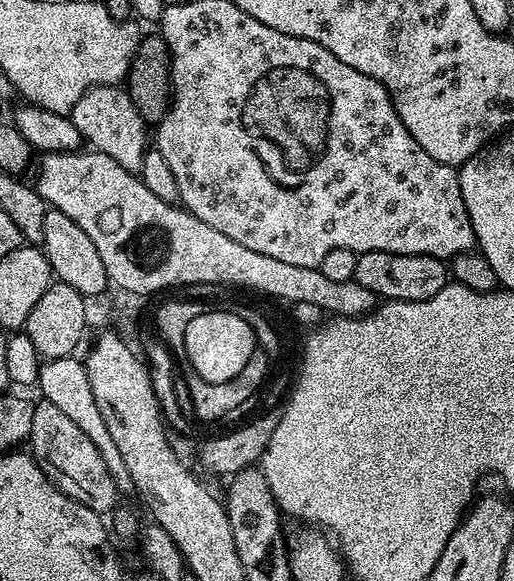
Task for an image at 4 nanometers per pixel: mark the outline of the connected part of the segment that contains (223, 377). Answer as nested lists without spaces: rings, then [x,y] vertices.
[[[214,309],[197,315],[188,323],[188,329],[184,332],[184,354],[188,359],[189,368],[196,371],[208,383],[217,385],[229,385],[240,371],[252,359],[256,351],[255,336],[252,327],[241,317],[238,311],[229,313],[226,309]]]

